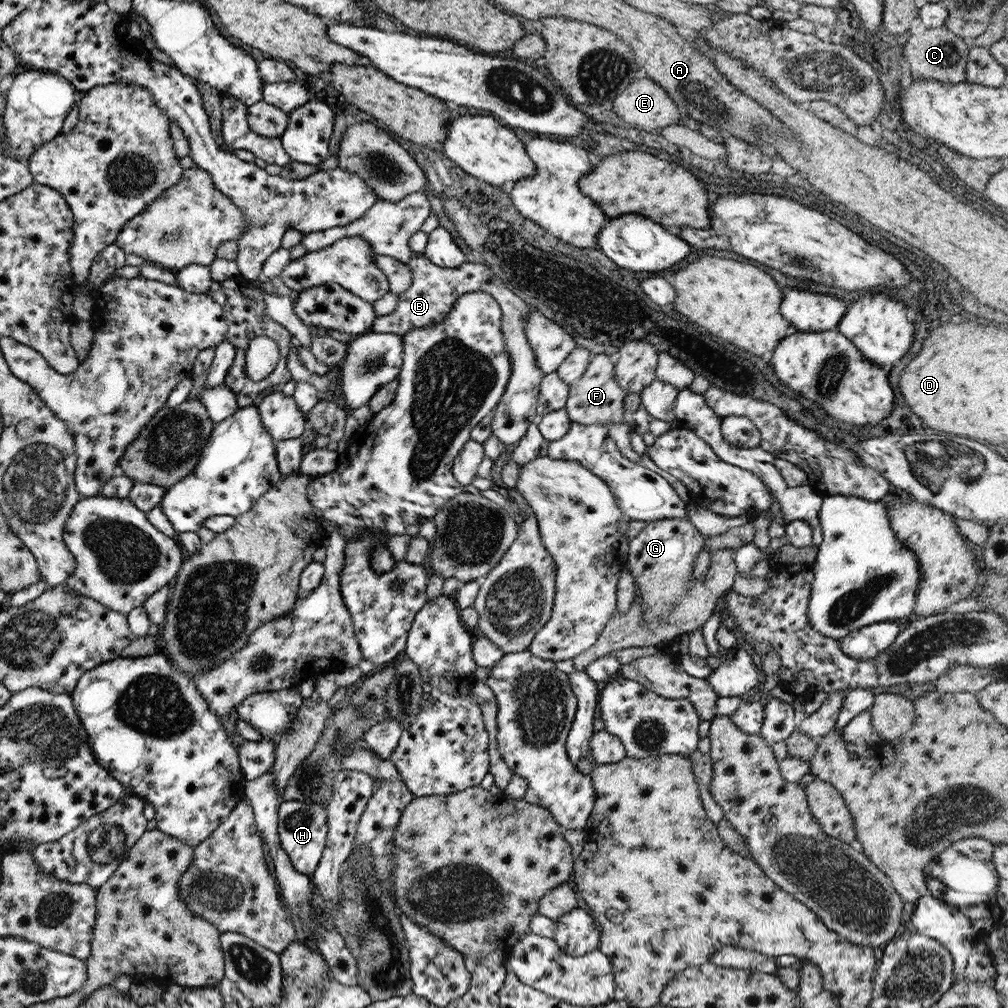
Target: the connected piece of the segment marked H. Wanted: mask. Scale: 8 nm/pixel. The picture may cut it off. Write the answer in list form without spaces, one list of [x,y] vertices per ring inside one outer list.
[[[283,800],[278,806],[276,822],[280,847],[286,852],[292,867],[307,876],[314,871],[324,847],[327,832],[325,809],[321,802],[301,800]]]

